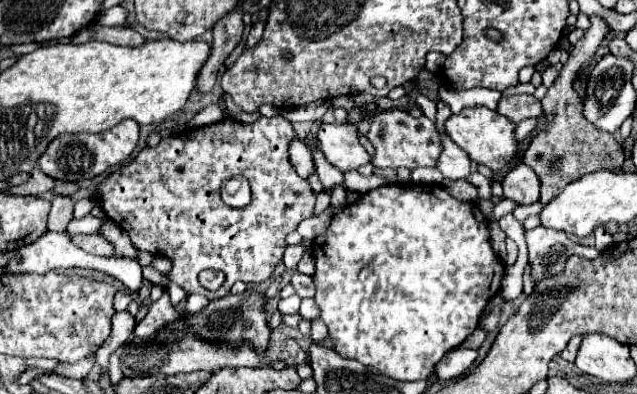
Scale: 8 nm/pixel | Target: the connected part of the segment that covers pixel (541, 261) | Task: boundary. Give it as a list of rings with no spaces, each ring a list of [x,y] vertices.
[[[543,226],[525,232],[525,238],[527,238],[533,282],[541,282],[543,278],[563,274],[565,262],[573,254],[585,258],[599,258],[601,254],[597,248],[587,248],[573,242],[565,232]]]

